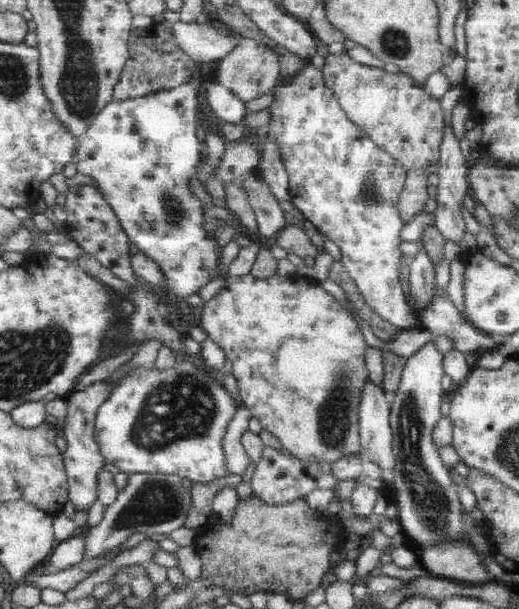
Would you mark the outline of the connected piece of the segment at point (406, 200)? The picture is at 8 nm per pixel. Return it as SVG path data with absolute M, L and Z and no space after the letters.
M408 170L407 179L404 180L404 189L401 190L397 206L399 207L401 221L409 223L423 210L424 204L428 201L425 184L427 173L424 170Z

